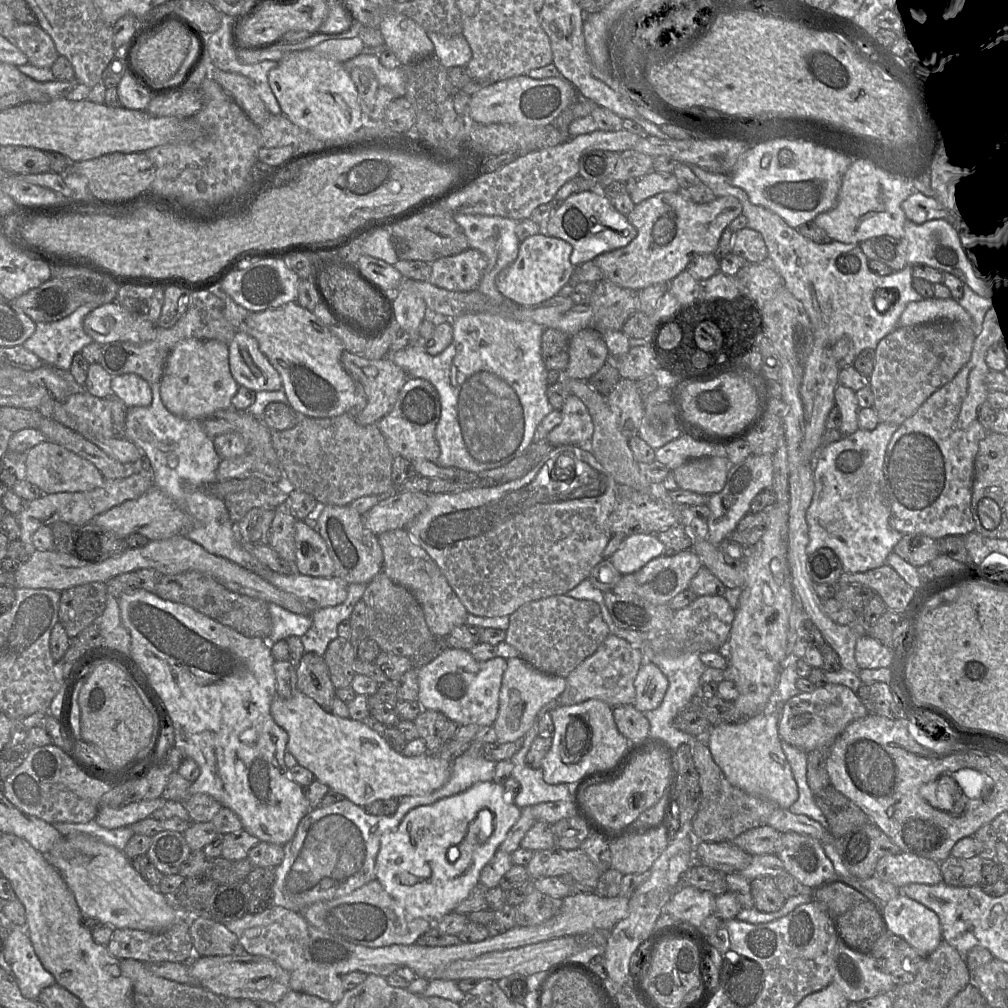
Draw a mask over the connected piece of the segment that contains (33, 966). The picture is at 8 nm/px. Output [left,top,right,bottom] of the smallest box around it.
[4,927,56,1000]

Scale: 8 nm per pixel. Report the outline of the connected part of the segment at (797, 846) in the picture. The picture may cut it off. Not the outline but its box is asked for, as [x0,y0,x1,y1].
[775,833,836,887]

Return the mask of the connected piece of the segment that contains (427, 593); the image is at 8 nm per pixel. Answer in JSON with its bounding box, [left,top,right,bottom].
[377,529,468,636]

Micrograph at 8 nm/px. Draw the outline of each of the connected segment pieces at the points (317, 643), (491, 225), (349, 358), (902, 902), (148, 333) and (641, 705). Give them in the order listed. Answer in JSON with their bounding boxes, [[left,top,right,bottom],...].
[[301,584,367,656],[455,214,520,306],[340,351,408,426],[883,894,943,957],[83,302,156,345],[634,662,668,713]]

